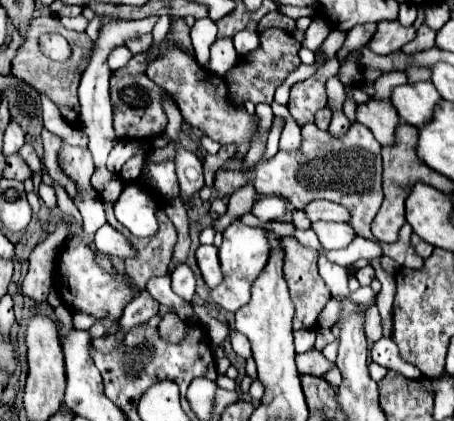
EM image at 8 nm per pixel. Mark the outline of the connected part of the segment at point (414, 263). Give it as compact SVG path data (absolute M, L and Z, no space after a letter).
M405 223L400 229L399 237L396 243L382 243L384 255L392 257L396 263L400 263L402 267L410 267L410 269L420 269L422 267L422 259L416 255L411 245L412 227Z

